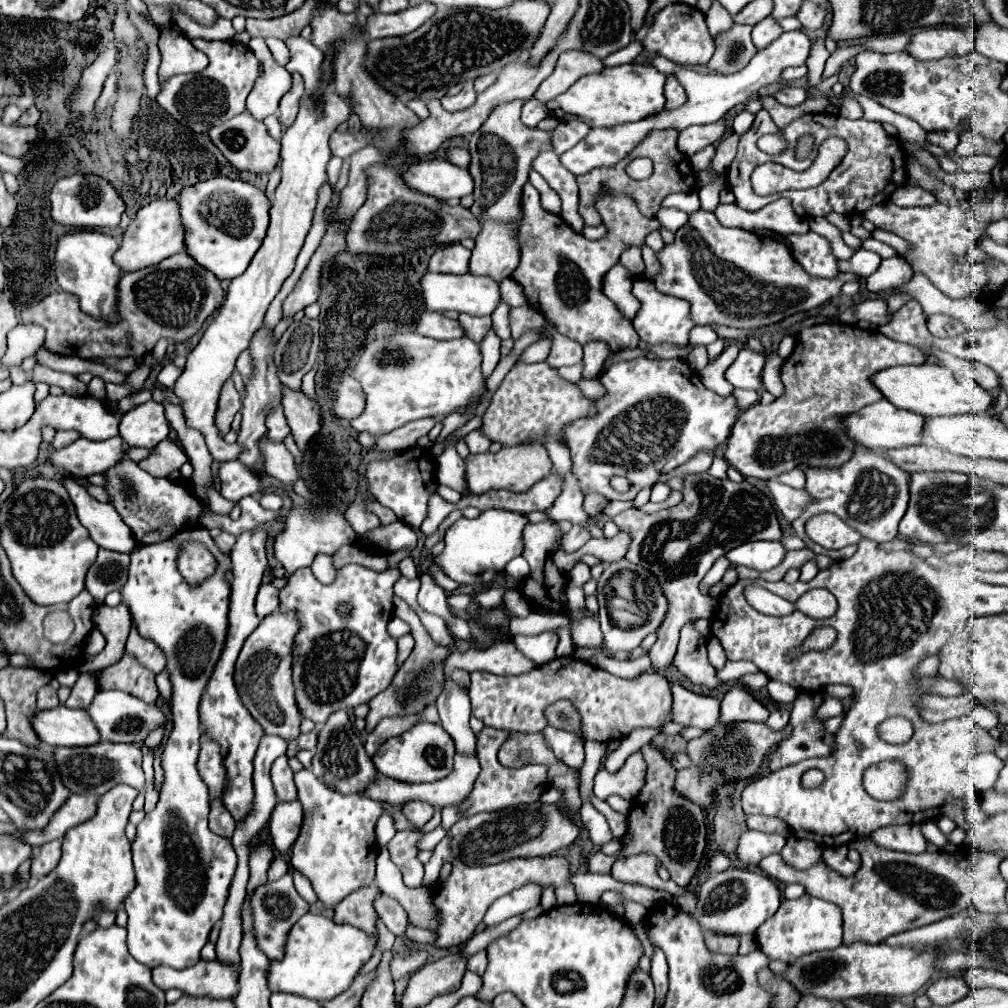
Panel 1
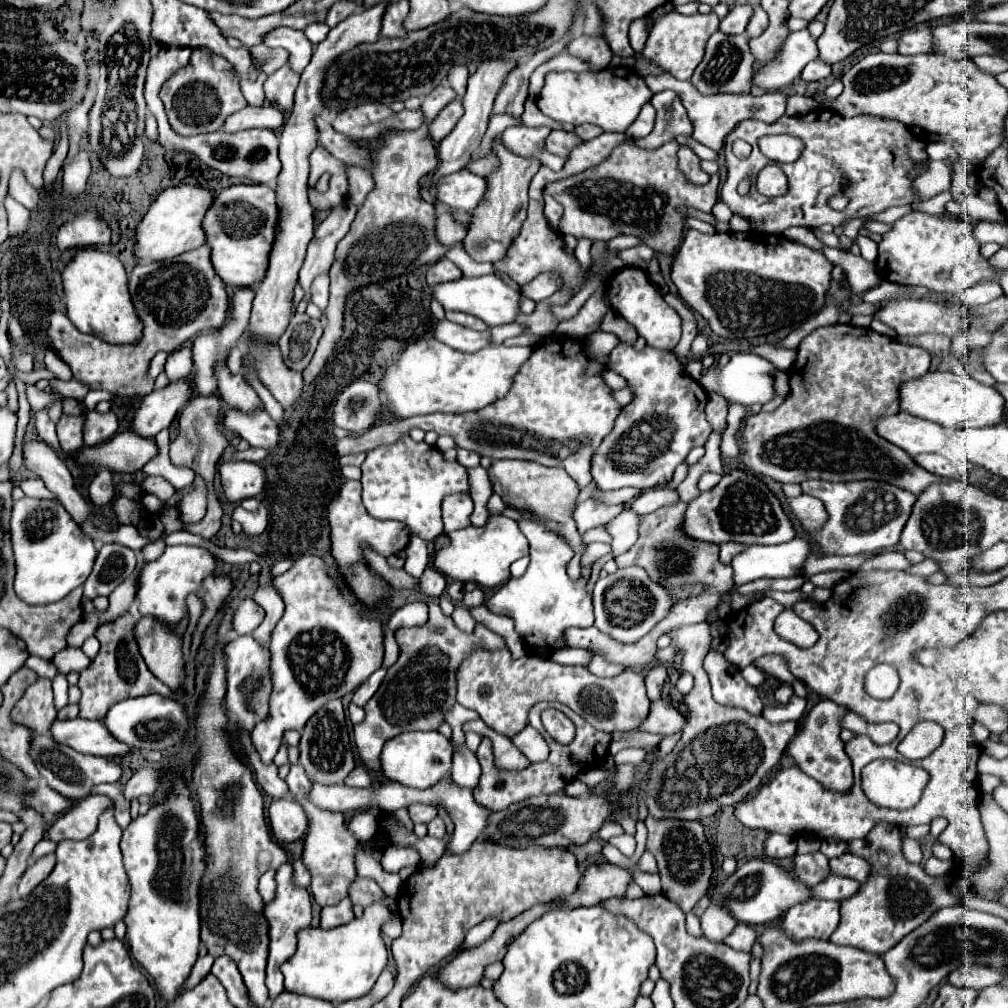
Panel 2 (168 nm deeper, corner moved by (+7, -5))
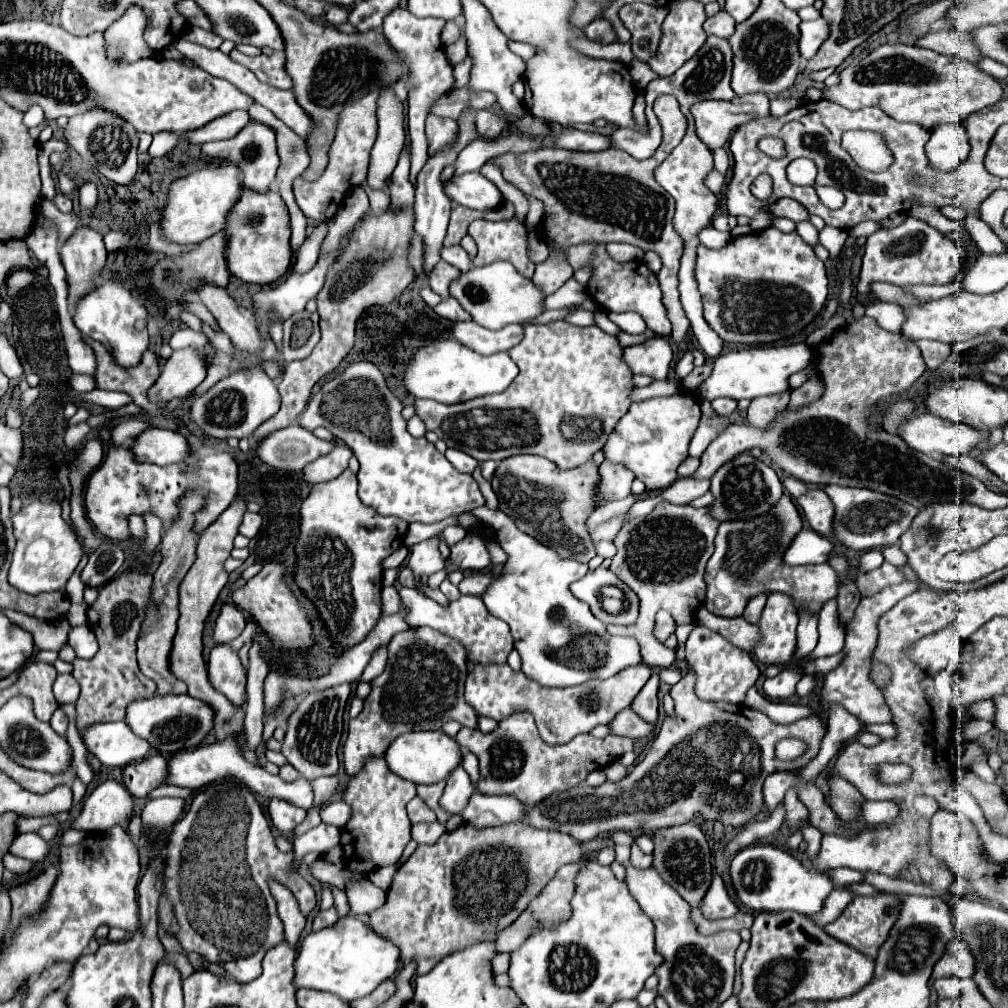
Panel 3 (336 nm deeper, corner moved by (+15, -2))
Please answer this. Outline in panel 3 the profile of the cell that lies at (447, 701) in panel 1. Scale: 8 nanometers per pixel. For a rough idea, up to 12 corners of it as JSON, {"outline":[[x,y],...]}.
{"outline":[[465,769],[449,775],[439,805],[461,815],[473,785]]}

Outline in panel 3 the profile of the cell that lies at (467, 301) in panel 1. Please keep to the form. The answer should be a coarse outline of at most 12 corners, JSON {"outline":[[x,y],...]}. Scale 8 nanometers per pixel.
{"outline":[[507,261],[473,267],[451,295],[487,329],[539,317],[545,293]]}

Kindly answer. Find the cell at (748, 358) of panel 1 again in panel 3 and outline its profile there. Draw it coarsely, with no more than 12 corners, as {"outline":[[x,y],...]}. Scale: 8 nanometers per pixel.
{"outline":[[805,343],[759,345],[715,359],[699,387],[755,399],[791,389],[815,351]]}

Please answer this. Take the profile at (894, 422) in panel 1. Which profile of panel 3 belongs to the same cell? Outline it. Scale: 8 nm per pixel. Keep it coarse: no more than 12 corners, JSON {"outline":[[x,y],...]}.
{"outline":[[931,413],[903,425],[921,453],[971,453],[985,435]]}

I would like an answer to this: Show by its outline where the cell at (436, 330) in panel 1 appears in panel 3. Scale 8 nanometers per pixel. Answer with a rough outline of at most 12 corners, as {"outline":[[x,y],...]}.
{"outline":[[475,321],[455,323],[453,337],[465,347],[493,355],[523,339],[521,325],[499,331]]}

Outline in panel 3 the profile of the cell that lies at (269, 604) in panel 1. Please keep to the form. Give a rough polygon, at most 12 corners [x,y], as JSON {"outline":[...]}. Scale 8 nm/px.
{"outline":[[227,603],[213,629],[215,643],[231,643],[245,629],[243,611]]}

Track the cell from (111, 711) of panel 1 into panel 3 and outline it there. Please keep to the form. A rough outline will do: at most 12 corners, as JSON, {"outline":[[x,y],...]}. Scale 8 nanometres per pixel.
{"outline":[[191,695],[133,701],[129,727],[161,753],[199,747],[213,707]]}

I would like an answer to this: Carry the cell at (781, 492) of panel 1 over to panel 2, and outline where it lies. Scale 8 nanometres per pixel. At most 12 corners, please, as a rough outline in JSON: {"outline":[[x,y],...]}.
{"outline":[[801,494],[787,498],[789,510],[805,530],[827,520],[821,500]]}

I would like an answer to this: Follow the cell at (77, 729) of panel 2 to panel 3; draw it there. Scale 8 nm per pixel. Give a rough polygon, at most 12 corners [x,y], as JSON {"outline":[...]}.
{"outline":[[125,721],[97,723],[83,741],[105,767],[145,759],[149,741]]}

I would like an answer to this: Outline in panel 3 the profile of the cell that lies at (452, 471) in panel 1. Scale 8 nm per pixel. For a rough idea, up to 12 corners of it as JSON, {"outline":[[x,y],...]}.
{"outline":[[447,527],[443,541],[453,547],[467,535],[463,527]]}

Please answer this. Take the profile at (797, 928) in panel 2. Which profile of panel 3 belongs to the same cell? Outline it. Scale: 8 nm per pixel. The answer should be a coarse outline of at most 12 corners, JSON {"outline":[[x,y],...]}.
{"outline":[[833,889],[821,913],[811,919],[825,927],[853,901],[853,891]]}

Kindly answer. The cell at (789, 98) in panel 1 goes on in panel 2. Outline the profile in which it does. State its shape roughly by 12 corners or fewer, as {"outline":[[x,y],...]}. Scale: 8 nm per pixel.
{"outline":[[671,74],[645,78],[653,92],[679,94],[693,138],[719,152],[747,118],[779,120],[783,92],[701,94]]}

